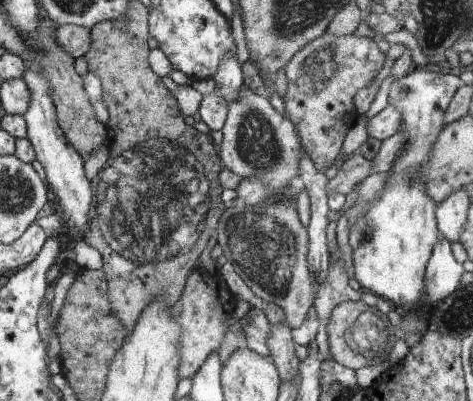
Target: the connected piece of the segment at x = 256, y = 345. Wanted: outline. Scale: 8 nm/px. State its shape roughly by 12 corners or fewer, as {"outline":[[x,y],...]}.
{"outline":[[251,306],[242,328],[251,351],[269,357],[271,324]]}

